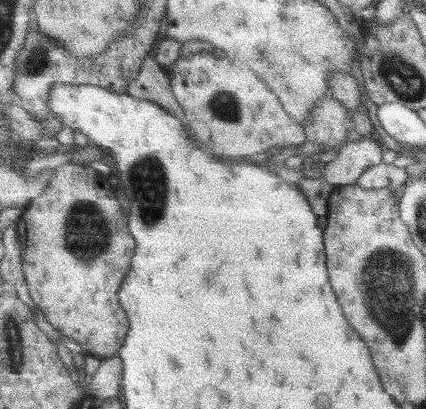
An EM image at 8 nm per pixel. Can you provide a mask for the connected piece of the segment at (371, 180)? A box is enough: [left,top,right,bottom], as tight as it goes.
[357,164,409,189]

